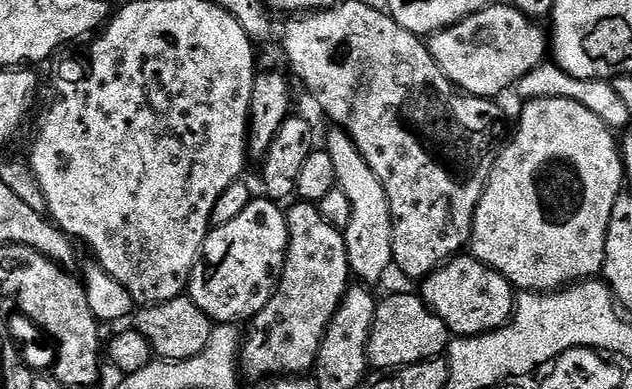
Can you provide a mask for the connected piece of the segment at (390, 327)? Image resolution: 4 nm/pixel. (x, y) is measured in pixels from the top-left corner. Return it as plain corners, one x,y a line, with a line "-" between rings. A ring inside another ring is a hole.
421,294
390,295
379,302
370,340
366,346
368,363
374,369
393,369
416,365
420,361
436,359
447,354
451,334
449,329
430,311

